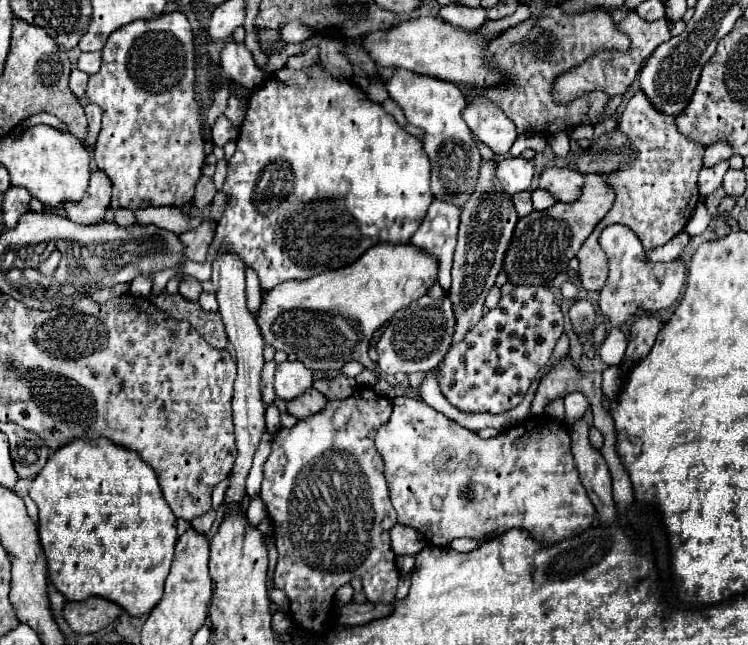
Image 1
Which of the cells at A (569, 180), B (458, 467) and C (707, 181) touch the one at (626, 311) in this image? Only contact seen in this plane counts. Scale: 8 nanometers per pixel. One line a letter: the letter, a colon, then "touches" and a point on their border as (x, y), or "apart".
A: apart
B: apart
C: apart

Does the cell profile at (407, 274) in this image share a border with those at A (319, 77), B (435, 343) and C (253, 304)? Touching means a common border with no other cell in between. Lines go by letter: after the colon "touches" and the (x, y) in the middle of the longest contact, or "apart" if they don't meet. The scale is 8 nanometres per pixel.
A: touches (337, 268)
B: touches (405, 306)
C: touches (260, 305)

